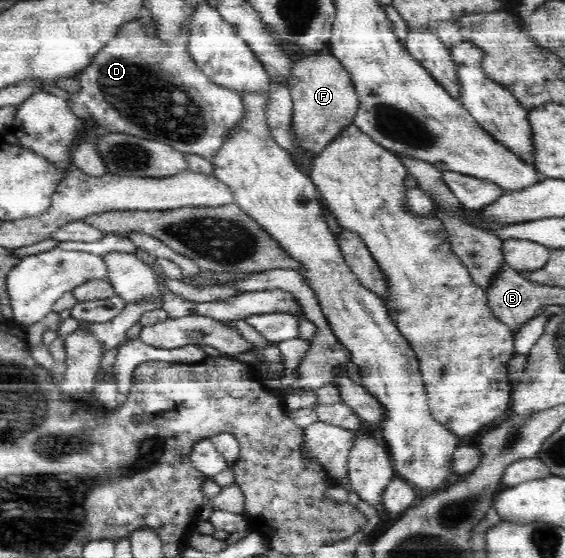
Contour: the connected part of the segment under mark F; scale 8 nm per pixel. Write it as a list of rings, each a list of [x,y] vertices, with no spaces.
[[[329,52],[312,53],[297,60],[291,69],[289,89],[292,97],[293,117],[290,120],[292,143],[298,155],[313,161],[339,132],[354,123],[360,106],[350,73]]]

